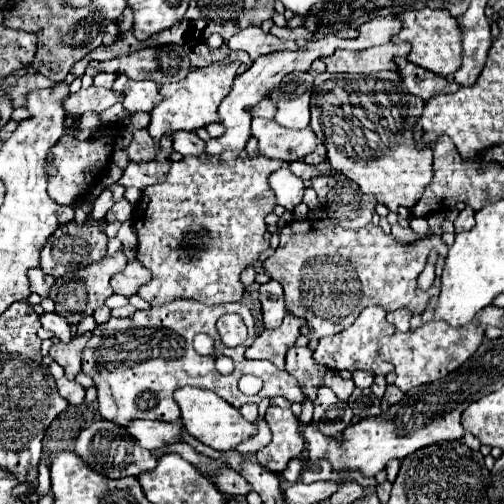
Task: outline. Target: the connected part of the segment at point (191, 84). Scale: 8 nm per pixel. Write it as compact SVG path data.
M212 62L210 66L204 68L194 68L188 72L188 76L180 82L174 84L164 84L160 86L160 94L162 94L162 102L154 106L152 114L152 122L148 126L150 136L154 138L154 146L160 146L160 138L162 134L172 134L174 130L198 130L208 126L210 122L218 122L218 106L220 102L230 94L232 90L232 82L236 76L240 62Z

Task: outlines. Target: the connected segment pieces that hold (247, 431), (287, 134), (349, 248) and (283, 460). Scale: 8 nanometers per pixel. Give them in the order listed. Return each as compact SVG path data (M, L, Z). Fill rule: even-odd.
M186 386L186 388L180 388L174 394L174 398L182 410L182 424L186 426L186 430L194 438L198 438L200 442L204 442L206 446L214 450L234 450L240 442L248 440L250 436L254 436L254 432L258 432L256 424L244 420L238 408L228 404L224 398L216 396L214 392L208 392L204 388Z
M252 118L252 136L258 140L260 154L284 162L302 160L306 154L314 152L318 144L318 138L310 128L288 130L266 118Z
M330 218L294 220L282 226L278 236L280 244L276 252L264 260L264 268L270 278L282 284L288 312L306 320L300 330L306 338L320 340L346 330L358 314L372 304L388 312L398 308L408 308L412 314L424 312L430 296L440 294L440 274L448 254L448 246L440 236L404 244L380 226L368 224L358 230L344 230ZM432 250L438 252L436 282L424 292L418 288L416 278L424 270Z
M270 406L264 418L272 430L272 442L256 452L256 460L264 468L280 474L294 456L302 454L304 438L298 430L298 418L292 414L292 410Z

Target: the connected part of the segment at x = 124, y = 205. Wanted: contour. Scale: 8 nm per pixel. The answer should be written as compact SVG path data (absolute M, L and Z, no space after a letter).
M122 198L120 202L116 202L110 210L108 210L108 214L106 214L106 222L114 222L114 220L118 220L118 222L124 222L124 220L130 220L132 218L132 206L130 206L130 202L126 200L126 198Z

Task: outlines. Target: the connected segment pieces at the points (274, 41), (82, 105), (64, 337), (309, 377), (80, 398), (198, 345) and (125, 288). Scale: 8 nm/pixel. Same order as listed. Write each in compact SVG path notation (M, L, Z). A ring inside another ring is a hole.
M248 26L240 30L236 36L228 40L228 46L232 50L244 50L250 54L252 60L256 60L262 54L270 54L276 50L296 50L296 42L292 40L280 40L272 34L264 34L260 26Z
M90 86L90 88L80 88L74 94L68 94L62 100L62 106L68 114L74 116L82 116L86 110L94 110L94 112L102 112L106 108L110 108L112 104L122 102L122 94L118 94L116 90L108 90L108 88L98 88L98 86Z
M44 312L44 314L40 316L40 322L42 322L44 328L52 330L52 332L58 336L58 340L62 340L62 342L68 342L68 340L70 340L70 336L72 336L72 334L70 334L70 324L66 322L64 316L54 314L54 312Z
M292 346L286 354L286 370L298 380L298 384L302 386L302 392L310 400L314 400L316 388L322 386L322 376L326 368L312 358L312 350Z
M60 378L56 380L58 384L58 394L62 398L66 398L70 404L82 404L84 402L84 388L78 382L70 382L68 378Z
M197 334L193 340L193 346L201 355L214 354L214 340L206 334Z
M136 258L132 262L126 264L126 268L118 274L114 274L110 278L110 286L116 294L122 296L130 296L138 292L138 286L146 284L150 280L150 270L146 266L142 266Z

